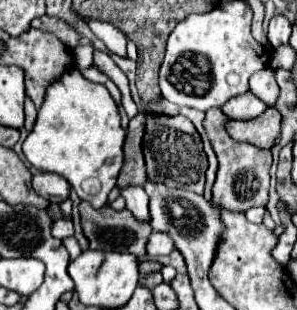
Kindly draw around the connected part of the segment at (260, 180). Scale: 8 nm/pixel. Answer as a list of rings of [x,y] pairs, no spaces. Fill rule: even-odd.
[[[213,108],[213,110],[205,112],[203,128],[205,128],[207,138],[217,154],[217,160],[219,160],[219,170],[217,170],[217,180],[213,184],[213,200],[211,202],[215,206],[221,206],[231,212],[243,212],[251,206],[265,206],[269,200],[267,190],[269,190],[271,150],[263,150],[253,144],[233,140],[225,130],[227,122],[229,122],[229,118],[221,112],[221,108]]]

